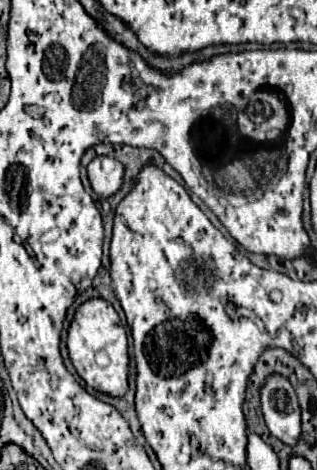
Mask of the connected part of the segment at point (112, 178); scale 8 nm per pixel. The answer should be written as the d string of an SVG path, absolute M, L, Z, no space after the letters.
M97 156L89 162L87 176L95 194L99 194L101 198L109 198L121 190L125 168L111 156Z

